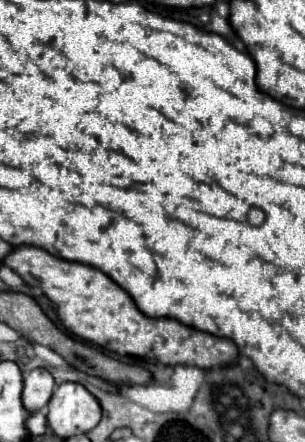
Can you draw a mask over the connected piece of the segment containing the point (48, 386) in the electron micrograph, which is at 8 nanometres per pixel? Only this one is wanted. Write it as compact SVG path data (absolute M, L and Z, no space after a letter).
M36 368L24 376L24 406L30 412L40 410L48 404L54 392L54 378L46 368Z

